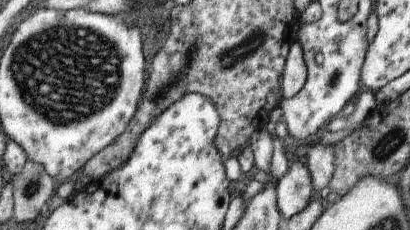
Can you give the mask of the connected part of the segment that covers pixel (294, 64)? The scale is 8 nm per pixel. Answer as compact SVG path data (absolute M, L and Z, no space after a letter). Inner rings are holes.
M296 38L289 43L289 48L279 77L282 98L292 98L302 87L306 75L303 51Z

